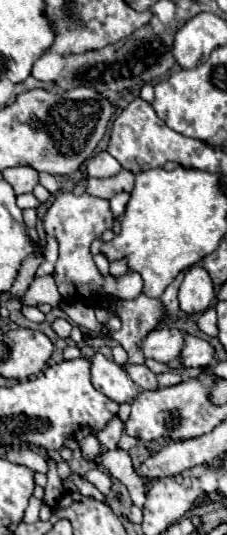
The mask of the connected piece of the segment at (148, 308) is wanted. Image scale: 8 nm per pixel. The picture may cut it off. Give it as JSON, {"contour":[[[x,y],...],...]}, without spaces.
{"contour":[[[141,294],[137,300],[119,300],[119,318],[123,322],[119,332],[109,332],[129,354],[127,364],[143,364],[145,356],[141,344],[145,336],[165,318],[159,300]]]}

